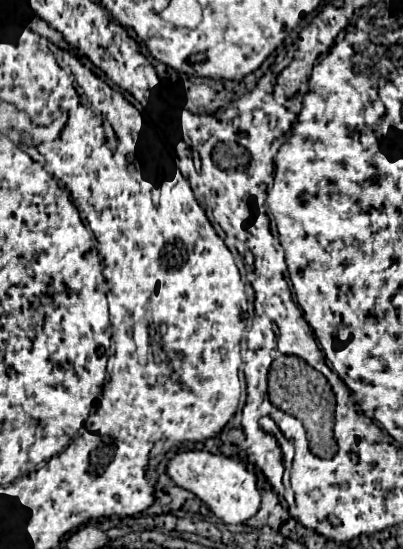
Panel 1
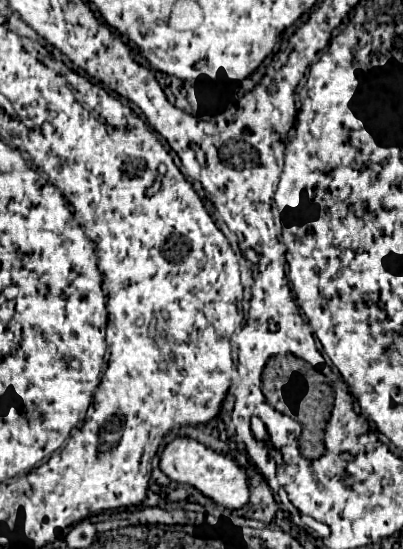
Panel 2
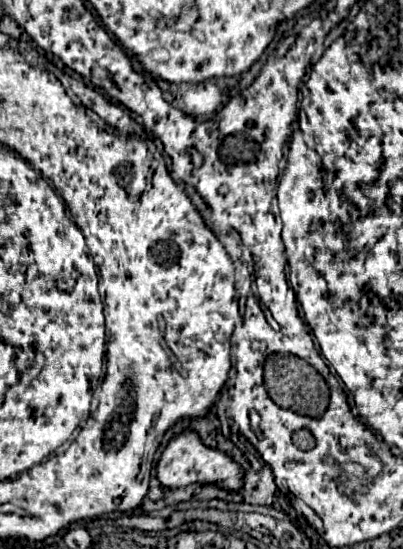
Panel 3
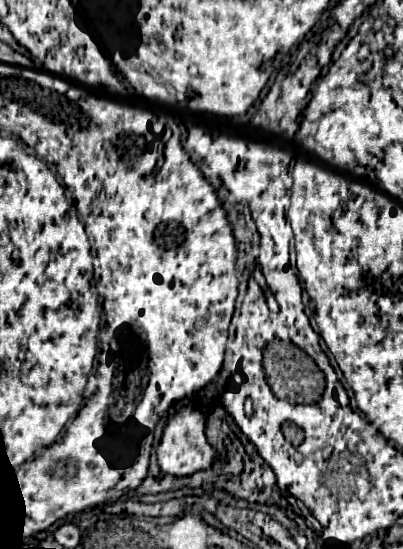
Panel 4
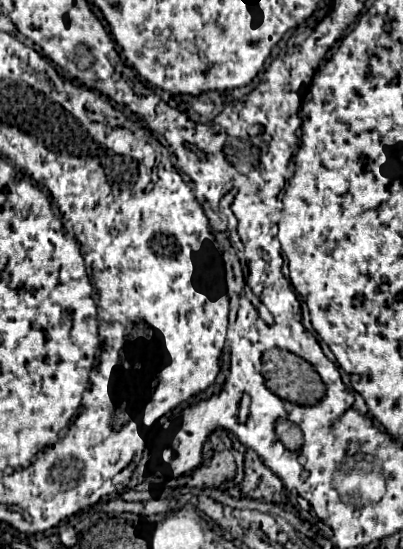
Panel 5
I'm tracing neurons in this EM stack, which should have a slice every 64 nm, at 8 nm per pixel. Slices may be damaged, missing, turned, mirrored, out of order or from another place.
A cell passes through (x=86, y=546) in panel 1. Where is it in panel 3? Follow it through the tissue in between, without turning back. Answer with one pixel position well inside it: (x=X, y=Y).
(x=80, y=541)

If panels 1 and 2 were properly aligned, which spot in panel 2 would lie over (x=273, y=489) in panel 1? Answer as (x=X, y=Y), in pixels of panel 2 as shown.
(x=267, y=486)

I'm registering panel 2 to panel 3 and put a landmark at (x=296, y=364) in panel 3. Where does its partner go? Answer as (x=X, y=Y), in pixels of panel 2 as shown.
(x=297, y=365)

